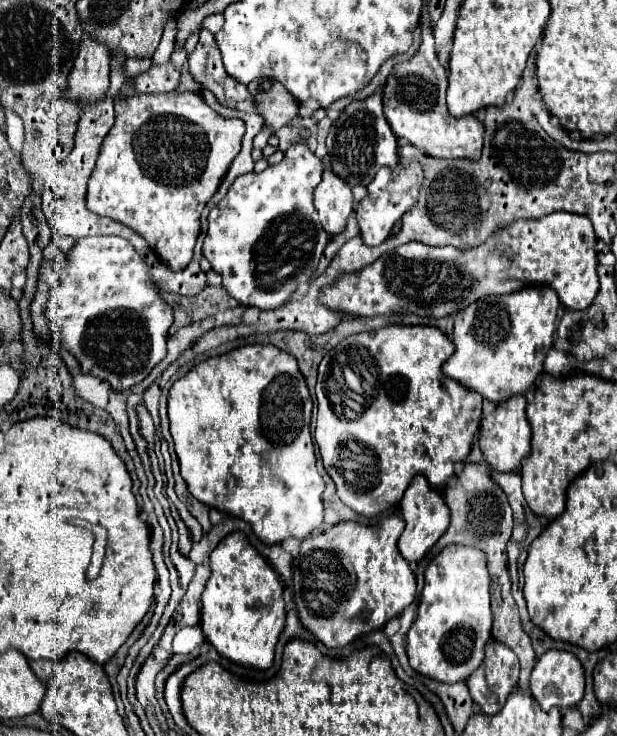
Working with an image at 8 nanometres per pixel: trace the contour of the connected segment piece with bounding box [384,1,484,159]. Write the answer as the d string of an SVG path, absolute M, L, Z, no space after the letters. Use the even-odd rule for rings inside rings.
M428 1L422 3L422 43L410 61L396 63L384 85L384 115L396 137L406 139L410 145L422 149L430 157L438 159L478 159L484 143L484 125L474 115L460 119L452 117L446 107L446 69L438 63L434 51L434 35L428 13Z

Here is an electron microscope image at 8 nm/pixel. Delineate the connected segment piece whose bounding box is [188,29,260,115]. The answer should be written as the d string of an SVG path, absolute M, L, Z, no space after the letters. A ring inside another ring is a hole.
M208 29L200 31L198 47L188 57L188 65L190 65L192 77L202 87L210 89L224 107L232 107L238 111L248 111L248 113L260 115L256 101L250 95L248 87L236 83L234 79L228 79L224 65L220 63L220 51L216 51L214 35Z

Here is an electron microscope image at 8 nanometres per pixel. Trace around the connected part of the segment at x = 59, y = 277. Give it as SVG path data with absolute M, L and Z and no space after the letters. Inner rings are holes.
M82 237L66 254L66 263L62 271L54 271L48 263L42 265L38 277L38 289L34 301L30 305L30 317L34 325L34 333L40 341L50 343L56 337L80 363L80 369L86 373L92 369L94 377L108 381L114 391L128 391L136 383L148 377L152 367L156 367L166 357L166 341L168 329L174 321L172 307L160 297L160 287L150 279L150 269L144 259L136 253L136 249L122 237ZM86 333L106 335L98 339L92 353L92 339L88 343Z

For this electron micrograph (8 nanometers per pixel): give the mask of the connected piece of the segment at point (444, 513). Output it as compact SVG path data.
M416 475L412 479L412 483L408 485L408 489L400 501L400 509L402 509L402 517L406 521L406 529L398 539L398 551L402 553L402 557L406 561L420 561L448 529L450 511L444 503L442 495L436 489L432 489L430 483L422 475Z

